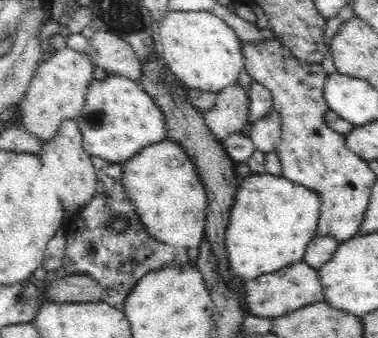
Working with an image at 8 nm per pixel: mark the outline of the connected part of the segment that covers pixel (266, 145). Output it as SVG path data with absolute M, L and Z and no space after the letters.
M274 106L264 117L258 118L251 125L249 138L255 145L255 149L265 154L274 150L276 145L281 142L281 119Z

